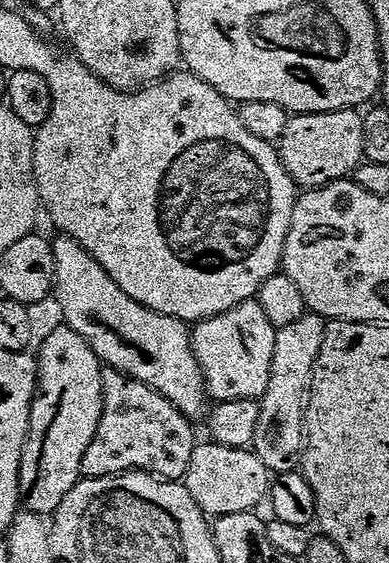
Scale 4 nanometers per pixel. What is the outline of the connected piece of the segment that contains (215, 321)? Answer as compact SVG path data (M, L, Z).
M257 299L245 300L242 304L236 305L232 310L228 310L219 316L210 316L206 320L197 321L192 328L192 343L194 346L194 353L196 354L196 362L200 362L200 370L206 379L206 391L209 399L214 402L221 402L223 400L256 400L261 401L264 390L268 390L268 378L272 374L272 354L276 354L276 334L278 329L272 326L272 322L268 322L267 315L258 304Z

